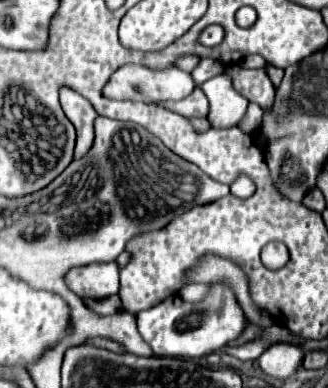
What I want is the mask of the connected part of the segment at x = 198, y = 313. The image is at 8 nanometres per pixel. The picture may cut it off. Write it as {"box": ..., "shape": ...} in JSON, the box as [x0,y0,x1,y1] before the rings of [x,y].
{"box":[137,282,245,358],"shape":[[[213,282],[209,294],[193,304],[181,300],[181,296],[169,296],[157,306],[143,310],[137,314],[137,330],[143,340],[153,348],[155,356],[171,356],[171,358],[201,358],[207,356],[221,346],[237,340],[245,330],[245,314],[227,284]]]}

